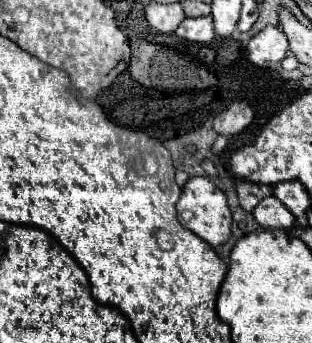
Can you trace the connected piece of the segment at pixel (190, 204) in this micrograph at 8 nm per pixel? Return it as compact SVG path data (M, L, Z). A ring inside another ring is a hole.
M190 177L188 183L182 189L182 197L176 205L178 209L178 221L188 227L192 233L202 237L212 247L224 245L232 235L232 213L228 209L226 195L222 189L218 189L208 177Z

